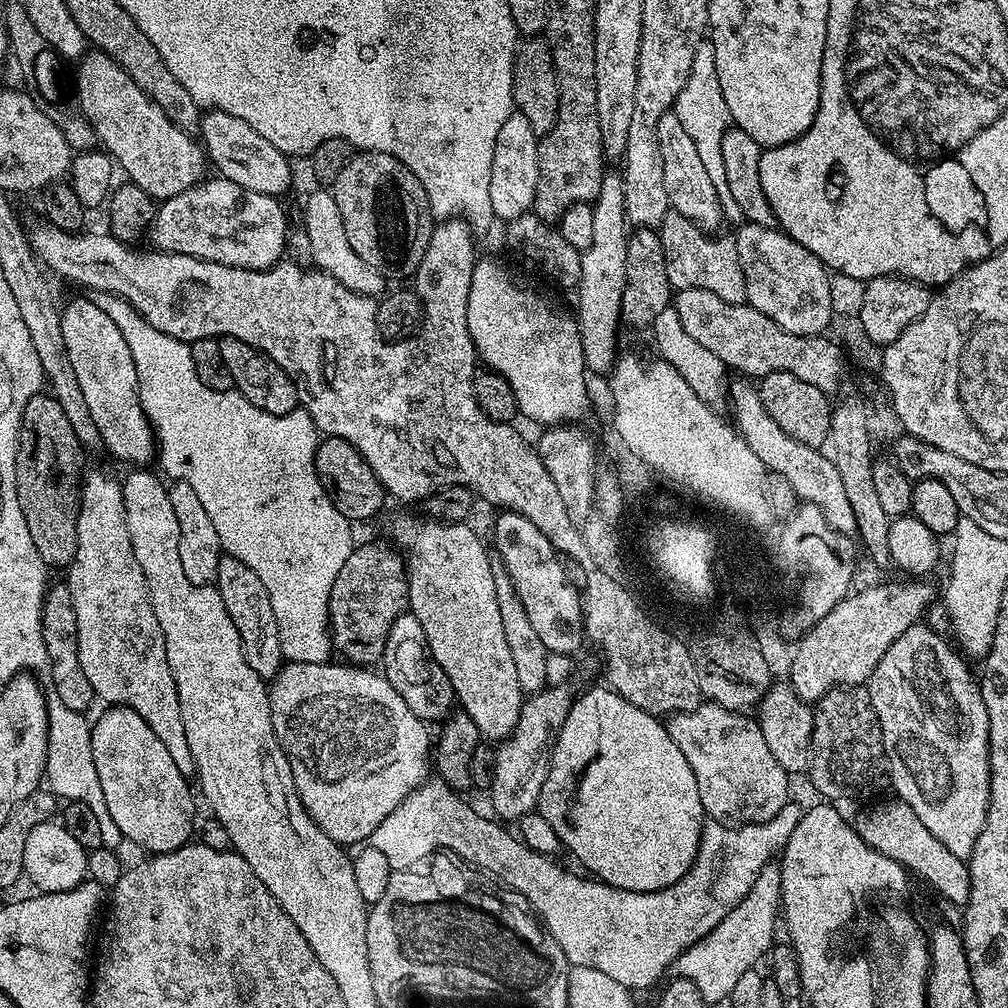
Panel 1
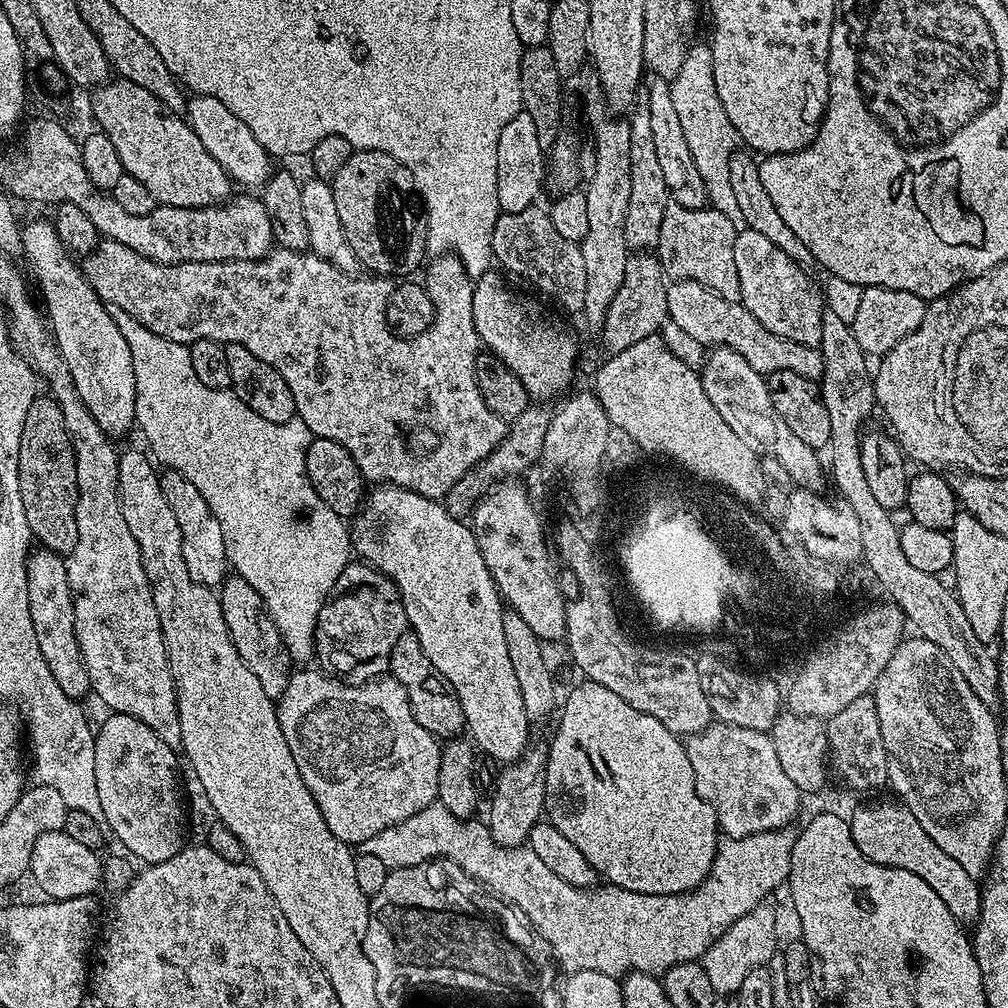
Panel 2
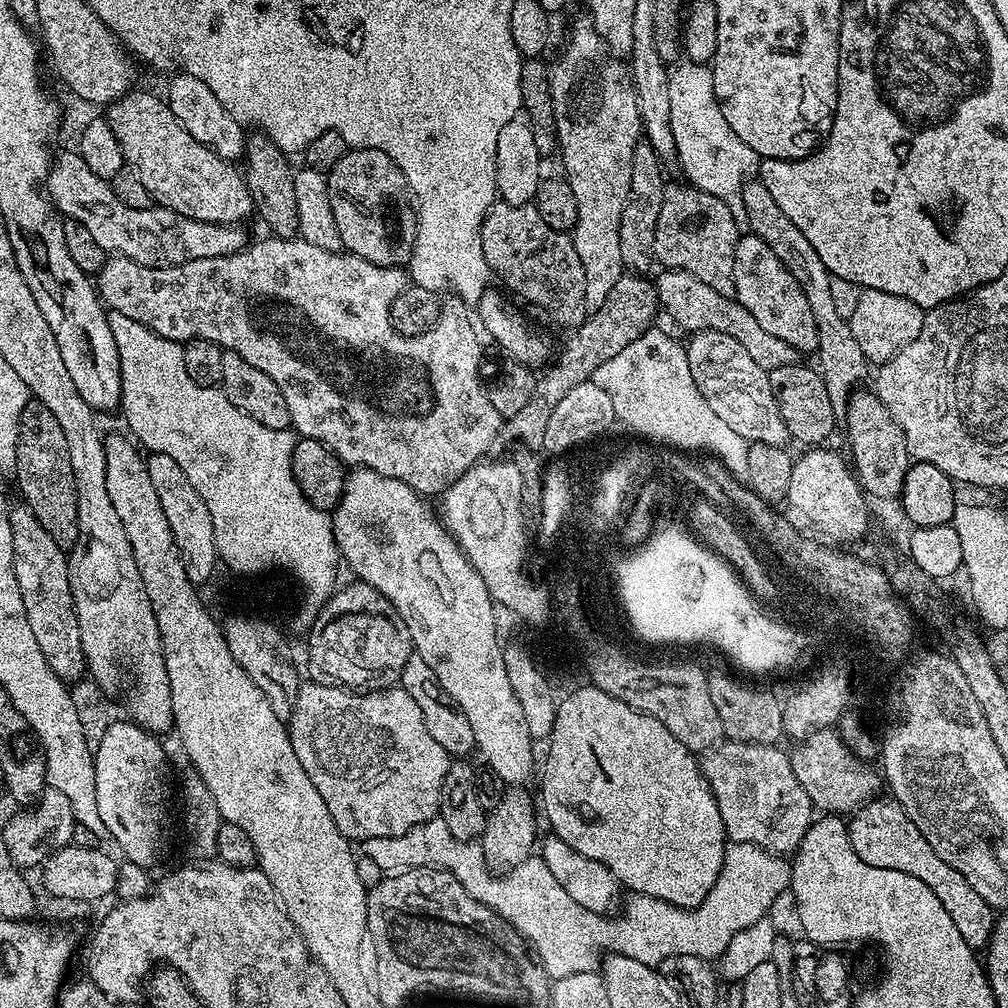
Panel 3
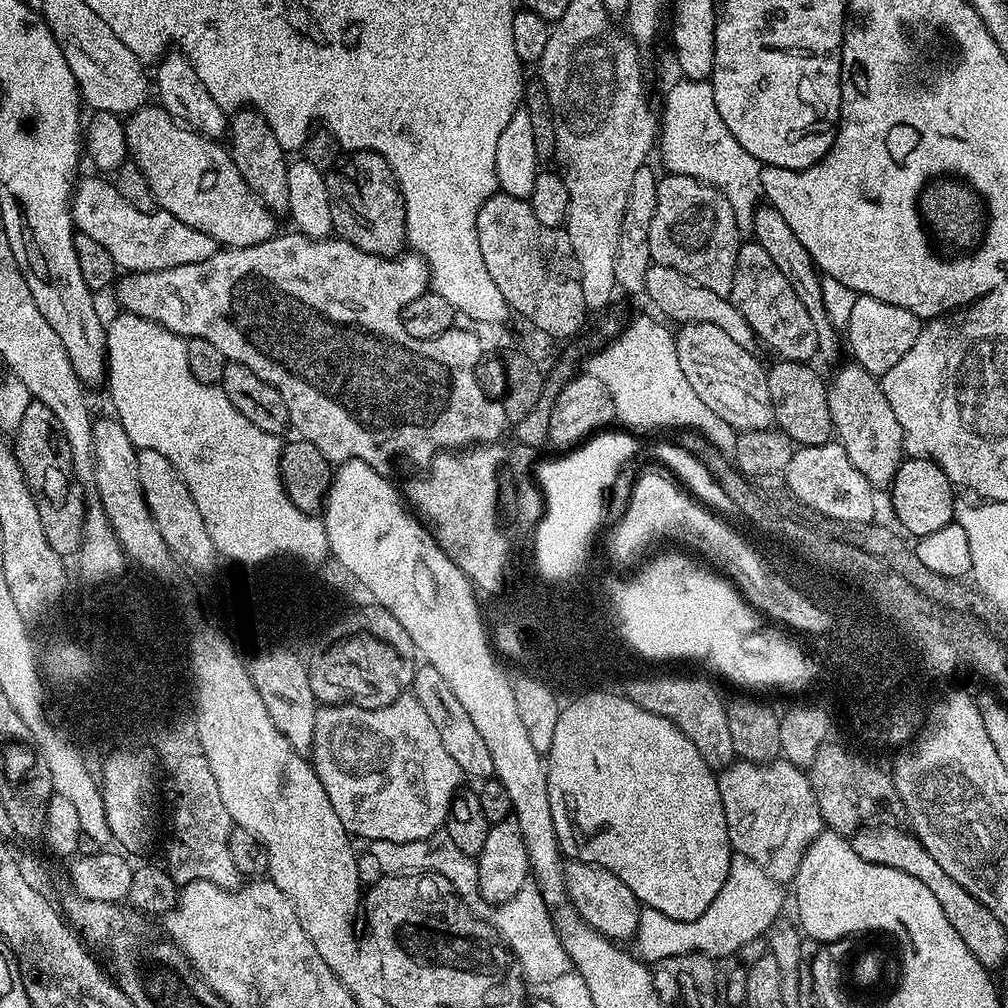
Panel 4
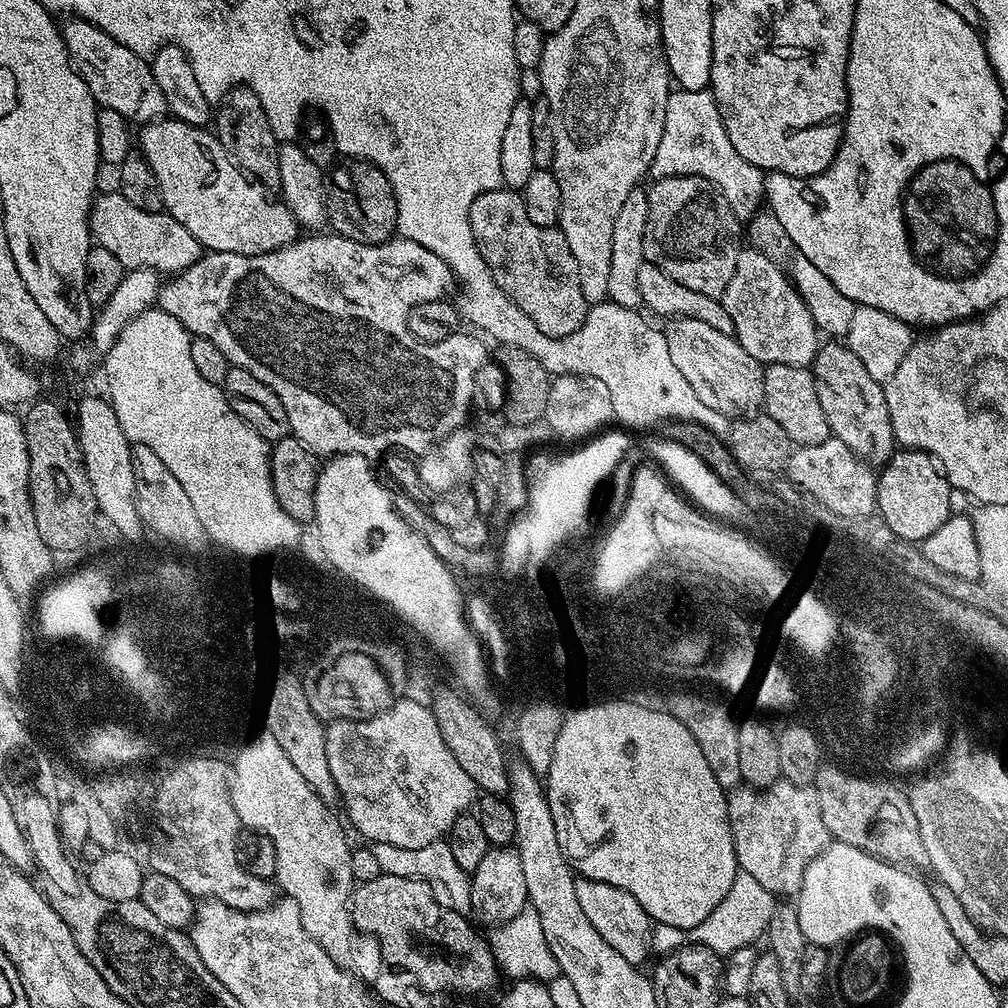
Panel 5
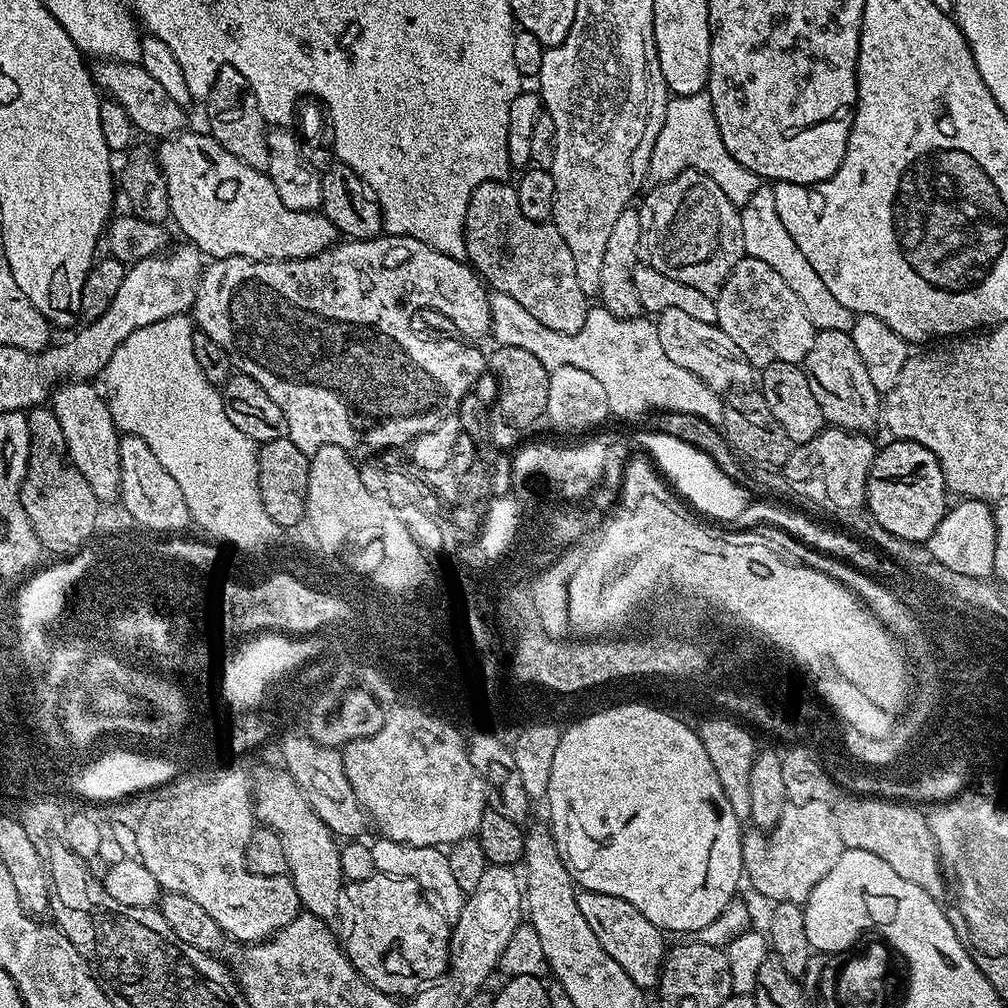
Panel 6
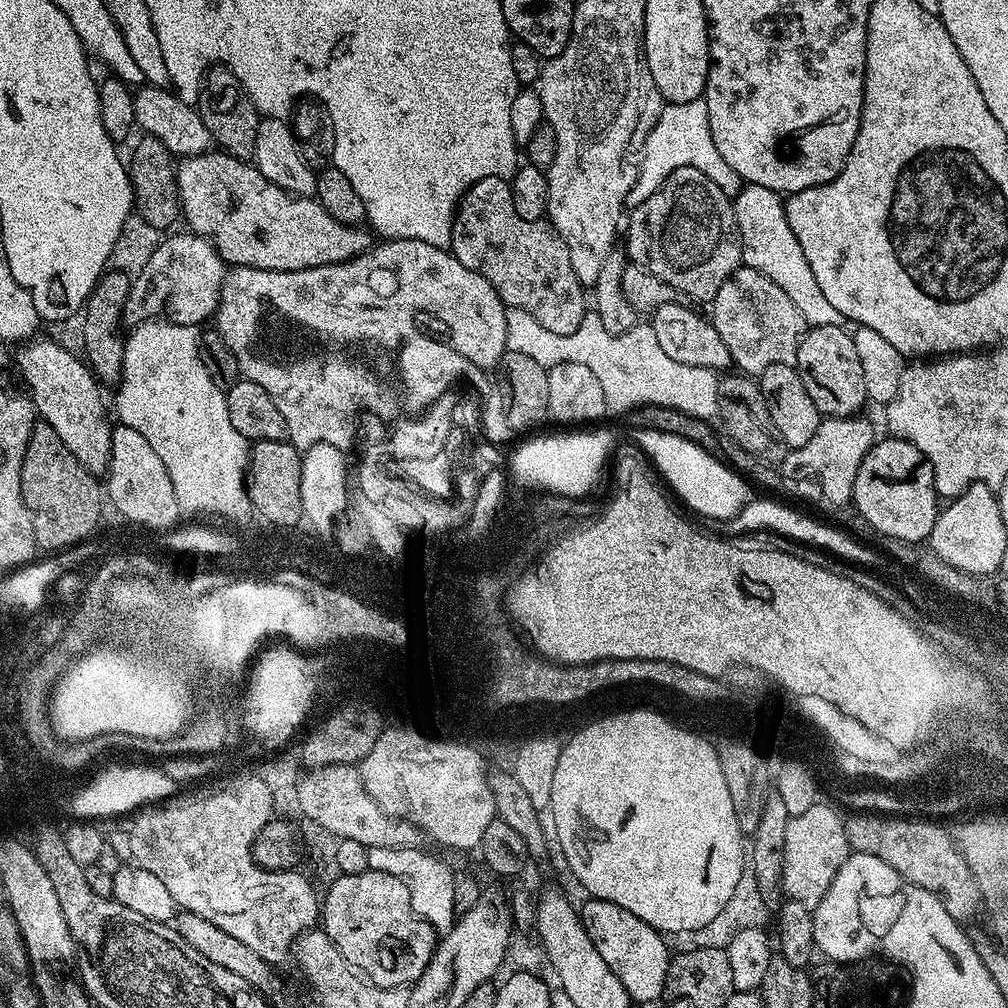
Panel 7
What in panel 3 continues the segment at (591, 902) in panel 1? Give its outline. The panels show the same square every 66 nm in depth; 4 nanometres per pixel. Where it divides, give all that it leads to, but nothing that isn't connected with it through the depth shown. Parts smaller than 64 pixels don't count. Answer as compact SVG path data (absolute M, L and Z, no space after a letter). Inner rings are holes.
M439 818L428 820L417 828L411 828L401 836L366 838L362 841L362 854L372 859L386 874L407 872L410 868L429 866L452 872L454 878L462 882L466 894L470 894L487 908L493 908L522 937L534 953L535 959L543 968L549 981L561 980L570 974L596 972L601 963L602 954L634 958L634 962L653 966L658 966L666 958L674 958L678 954L694 954L694 958L702 958L709 962L715 961L723 954L736 934L741 933L748 926L753 926L754 922L758 922L771 913L772 903L783 892L785 895L792 883L792 869L783 855L767 852L765 848L760 848L756 844L729 843L724 850L724 865L718 874L718 882L710 886L710 894L706 894L704 901L696 908L679 908L670 902L662 902L658 898L632 894L623 901L618 914L600 916L596 912L586 910L586 906L578 906L578 902L574 902L574 898L570 898L570 894L566 894L566 890L558 886L554 874L550 874L546 862L538 854L527 856L521 864L507 869L503 874L494 874L493 869L488 867L484 851L481 850L479 843L456 840L454 834L450 834L446 822Z

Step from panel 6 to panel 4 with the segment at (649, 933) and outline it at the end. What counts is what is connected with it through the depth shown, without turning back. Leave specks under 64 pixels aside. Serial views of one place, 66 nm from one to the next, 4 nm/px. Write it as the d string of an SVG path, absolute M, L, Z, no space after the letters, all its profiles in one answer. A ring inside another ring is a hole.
M568 860L564 866L564 881L568 891L568 904L574 909L575 915L585 920L595 932L601 932L607 940L613 942L628 942L635 937L640 929L642 905L634 898L630 886L622 882L622 878L610 874L610 870L597 864Z

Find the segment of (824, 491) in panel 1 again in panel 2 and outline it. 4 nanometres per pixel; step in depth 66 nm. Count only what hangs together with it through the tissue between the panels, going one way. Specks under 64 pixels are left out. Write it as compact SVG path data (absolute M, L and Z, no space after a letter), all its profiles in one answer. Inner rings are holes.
M716 346L705 355L699 369L702 390L706 390L706 398L714 402L714 410L722 414L722 422L750 446L750 450L758 457L778 458L779 464L790 474L796 488L808 488L812 492L820 492L826 484L826 464L820 461L821 453L812 448L774 410L774 402L770 402L768 381L742 354L723 346Z

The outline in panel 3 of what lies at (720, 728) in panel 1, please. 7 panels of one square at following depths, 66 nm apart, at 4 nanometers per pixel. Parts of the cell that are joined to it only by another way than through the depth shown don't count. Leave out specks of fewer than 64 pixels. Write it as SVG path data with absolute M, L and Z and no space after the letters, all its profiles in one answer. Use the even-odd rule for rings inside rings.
M725 739L703 753L699 765L716 799L718 814L722 814L725 837L731 843L756 844L777 854L792 854L799 849L814 819L814 809L806 790L794 778L787 751L771 744Z

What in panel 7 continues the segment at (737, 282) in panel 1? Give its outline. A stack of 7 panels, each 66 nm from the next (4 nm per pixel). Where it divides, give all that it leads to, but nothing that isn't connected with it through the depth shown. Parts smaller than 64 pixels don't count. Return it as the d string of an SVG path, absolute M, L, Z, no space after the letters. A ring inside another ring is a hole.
M674 170L645 204L631 209L626 228L627 224L627 259L674 286L689 301L711 302L722 290L722 282L741 267L740 231L733 201L702 170Z

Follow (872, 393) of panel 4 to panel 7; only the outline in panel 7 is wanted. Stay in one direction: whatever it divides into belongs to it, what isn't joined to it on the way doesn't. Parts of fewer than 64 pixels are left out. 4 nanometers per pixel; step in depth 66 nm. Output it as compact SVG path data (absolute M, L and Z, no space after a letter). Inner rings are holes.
M844 326L809 327L798 346L795 366L802 378L802 386L806 386L810 398L814 398L814 406L818 406L825 417L855 416L868 400L862 362L858 362L852 332L846 329Z

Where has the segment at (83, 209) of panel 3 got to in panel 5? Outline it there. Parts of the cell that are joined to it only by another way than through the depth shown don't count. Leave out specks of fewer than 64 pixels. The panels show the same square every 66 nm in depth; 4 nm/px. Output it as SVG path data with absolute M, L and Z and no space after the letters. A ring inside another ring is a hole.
M118 190L101 191L93 199L92 212L88 215L88 231L99 247L110 250L126 270L148 268L157 274L185 272L200 261L202 249L198 238L182 226L173 216L161 210L147 212L138 210Z

